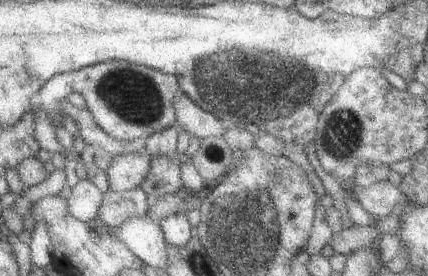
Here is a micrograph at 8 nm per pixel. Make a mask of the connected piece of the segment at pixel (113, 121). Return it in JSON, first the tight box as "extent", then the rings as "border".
{"extent":[36,61,181,141],"border":[[[108,61],[90,65],[80,70],[71,70],[53,76],[42,86],[38,92],[36,102],[38,107],[44,109],[53,127],[61,127],[62,112],[58,108],[58,102],[68,98],[73,92],[79,93],[86,101],[86,107],[91,110],[95,123],[103,128],[109,135],[121,141],[133,141],[147,139],[150,135],[161,133],[166,129],[178,127],[179,120],[175,107],[175,100],[181,90],[179,77],[161,70],[131,63],[130,61]]]}

